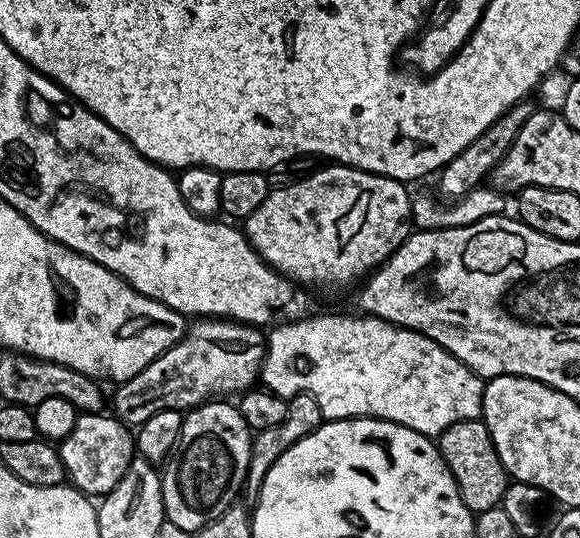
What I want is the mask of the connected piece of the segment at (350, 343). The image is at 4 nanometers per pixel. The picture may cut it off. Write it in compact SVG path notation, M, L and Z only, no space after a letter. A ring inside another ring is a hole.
M314 313L304 319L292 319L271 326L264 339L266 356L262 359L262 370L260 372L261 382L266 390L276 393L285 400L291 399L293 395L311 395L316 397L316 405L320 405L320 413L323 420L326 421L331 419L383 419L384 421L392 421L396 425L404 425L408 429L416 429L416 433L431 437L443 435L449 427L456 425L460 421L477 419L481 416L483 380L479 379L476 373L472 373L472 369L468 369L468 365L464 365L459 359L452 357L452 353L448 353L448 349L436 345L436 341L424 337L418 331L397 327L394 323L378 319L374 315L365 313L353 314L317 315L317 313Z

